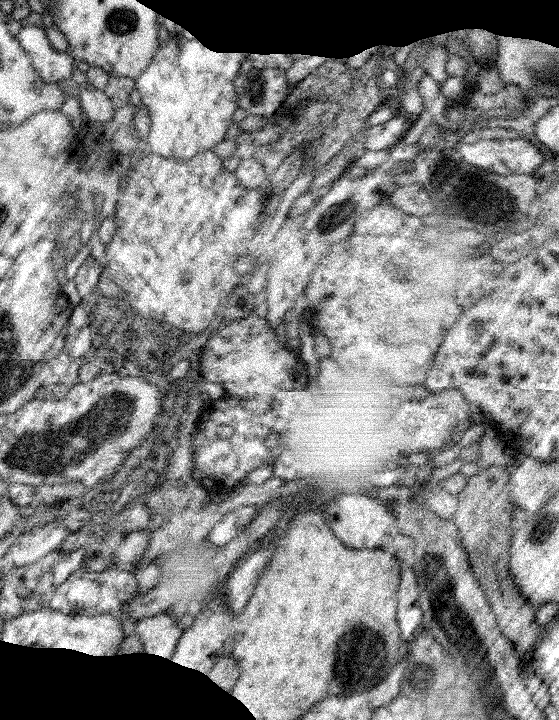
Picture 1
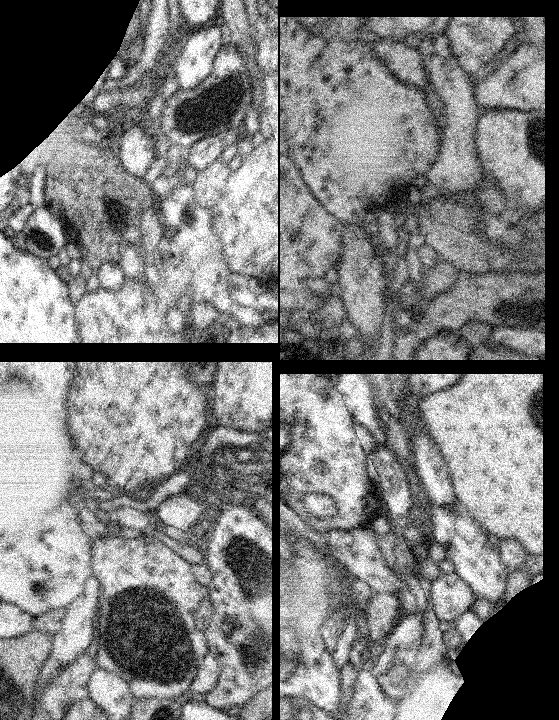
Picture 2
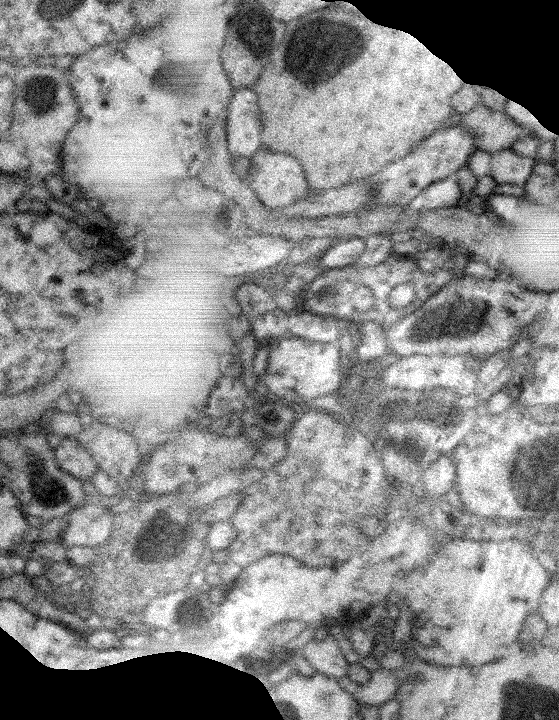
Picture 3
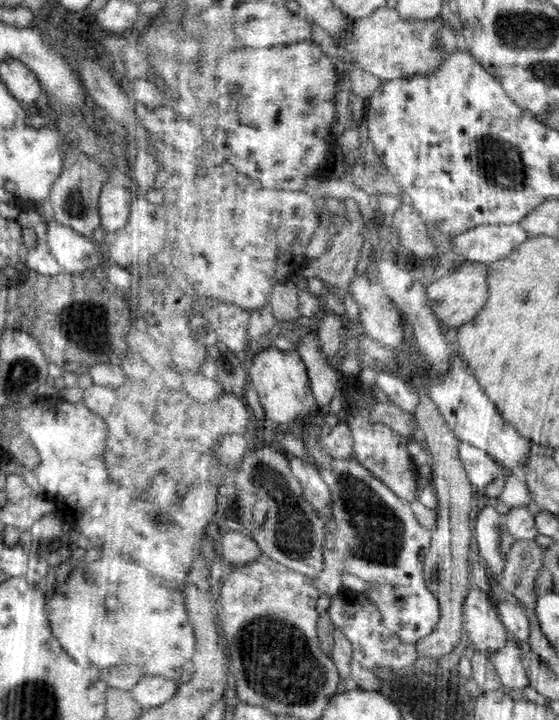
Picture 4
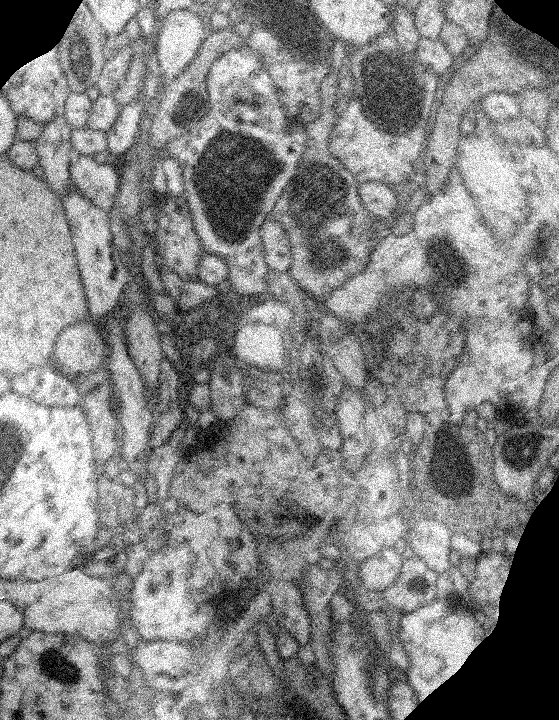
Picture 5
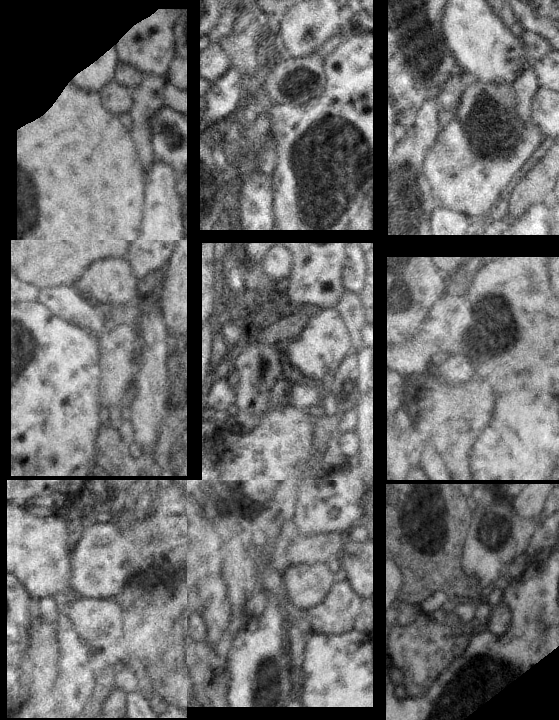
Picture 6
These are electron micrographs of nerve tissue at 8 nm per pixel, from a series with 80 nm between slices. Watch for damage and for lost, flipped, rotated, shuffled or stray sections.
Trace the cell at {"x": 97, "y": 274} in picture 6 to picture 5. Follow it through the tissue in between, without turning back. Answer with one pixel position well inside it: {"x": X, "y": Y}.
{"x": 79, "y": 347}

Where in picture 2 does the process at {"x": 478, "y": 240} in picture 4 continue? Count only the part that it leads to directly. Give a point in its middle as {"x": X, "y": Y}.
{"x": 536, "y": 344}

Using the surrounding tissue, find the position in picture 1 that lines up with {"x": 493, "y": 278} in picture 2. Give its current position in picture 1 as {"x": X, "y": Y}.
{"x": 453, "y": 543}

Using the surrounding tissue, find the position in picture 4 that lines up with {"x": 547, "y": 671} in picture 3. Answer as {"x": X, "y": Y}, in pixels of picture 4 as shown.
{"x": 78, "y": 706}

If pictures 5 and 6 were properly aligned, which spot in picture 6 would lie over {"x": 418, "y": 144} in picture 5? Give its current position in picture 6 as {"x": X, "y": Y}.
{"x": 507, "y": 187}

